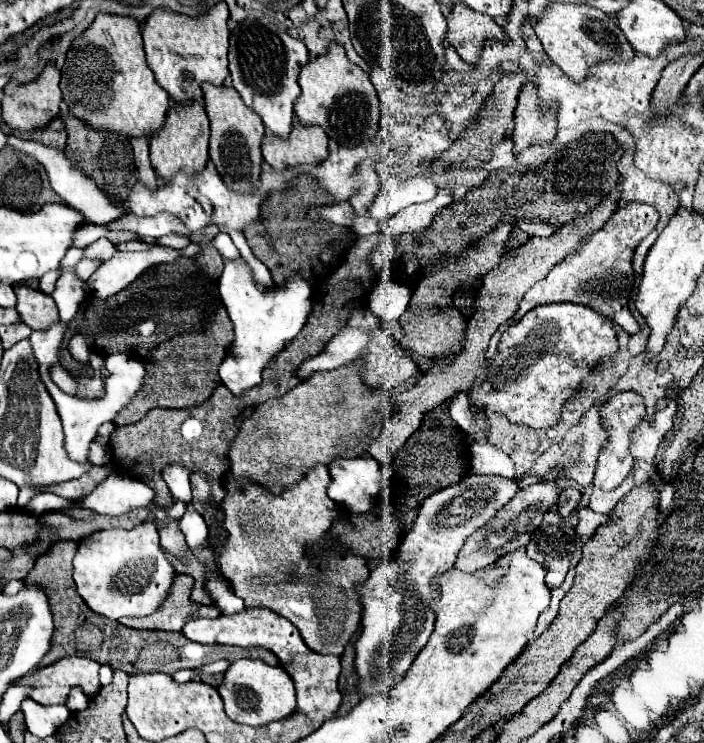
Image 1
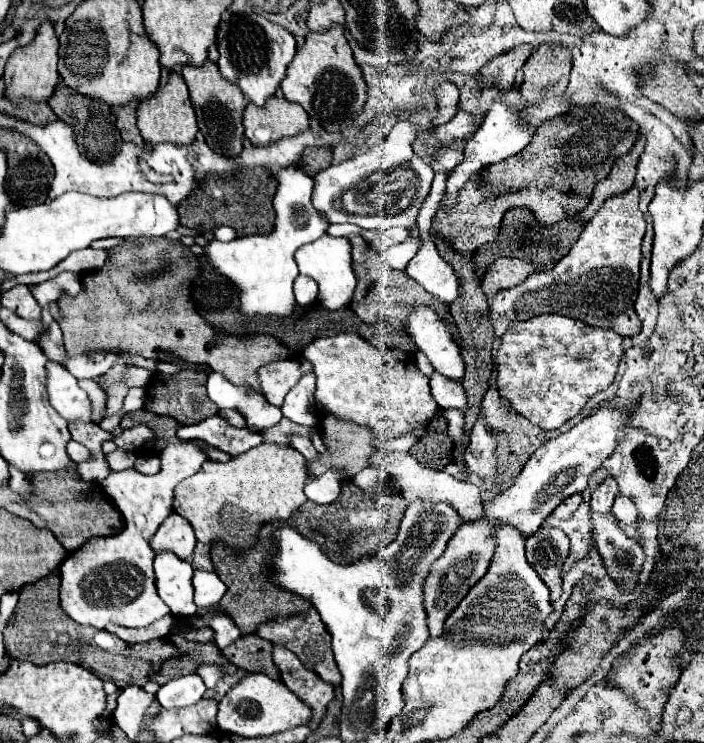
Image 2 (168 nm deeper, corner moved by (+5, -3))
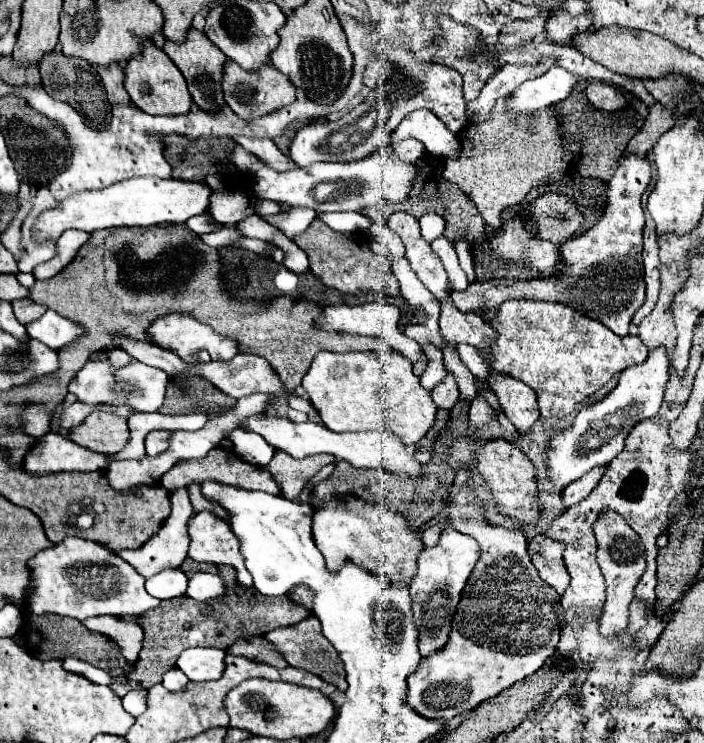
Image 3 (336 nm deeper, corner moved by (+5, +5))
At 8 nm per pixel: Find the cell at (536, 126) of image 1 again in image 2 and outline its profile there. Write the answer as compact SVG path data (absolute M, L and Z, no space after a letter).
M539 46L523 66L523 82L521 92L527 98L527 108L537 104L541 98L541 90L549 84L565 90L567 76L571 72L571 54L563 50L563 46Z

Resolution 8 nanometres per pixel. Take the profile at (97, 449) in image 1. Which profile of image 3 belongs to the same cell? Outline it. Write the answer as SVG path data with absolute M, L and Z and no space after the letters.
M51 432L25 456L25 470L31 474L49 474L61 470L105 470L110 462L111 454L89 450L59 432Z

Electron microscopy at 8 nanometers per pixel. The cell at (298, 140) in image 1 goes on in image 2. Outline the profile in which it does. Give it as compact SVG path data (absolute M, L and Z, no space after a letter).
M277 92L275 98L267 100L267 106L255 106L249 102L243 112L243 126L245 136L253 144L265 146L283 136L295 136L307 130L309 118L299 104L287 102L281 92Z

